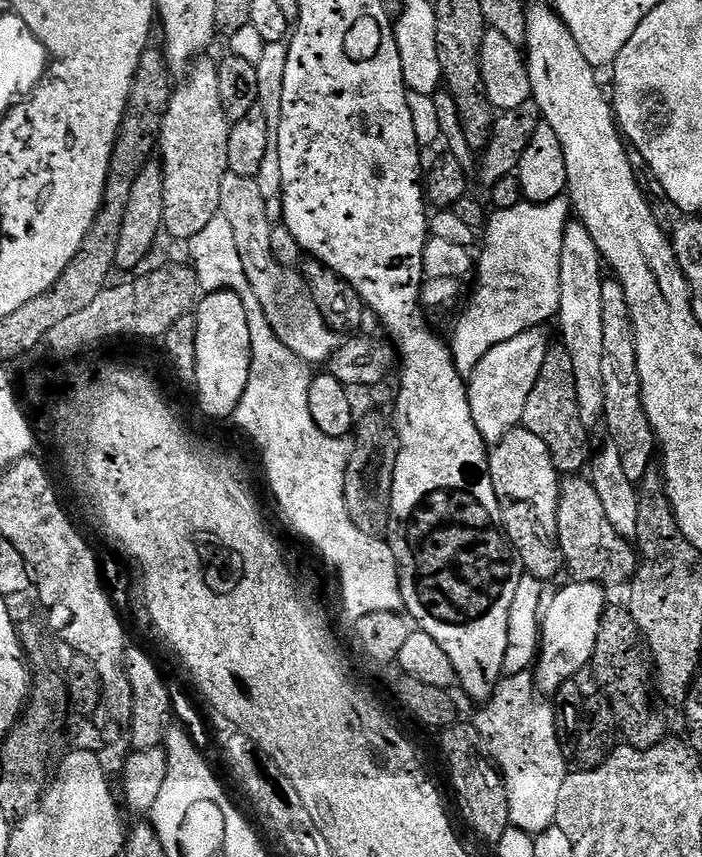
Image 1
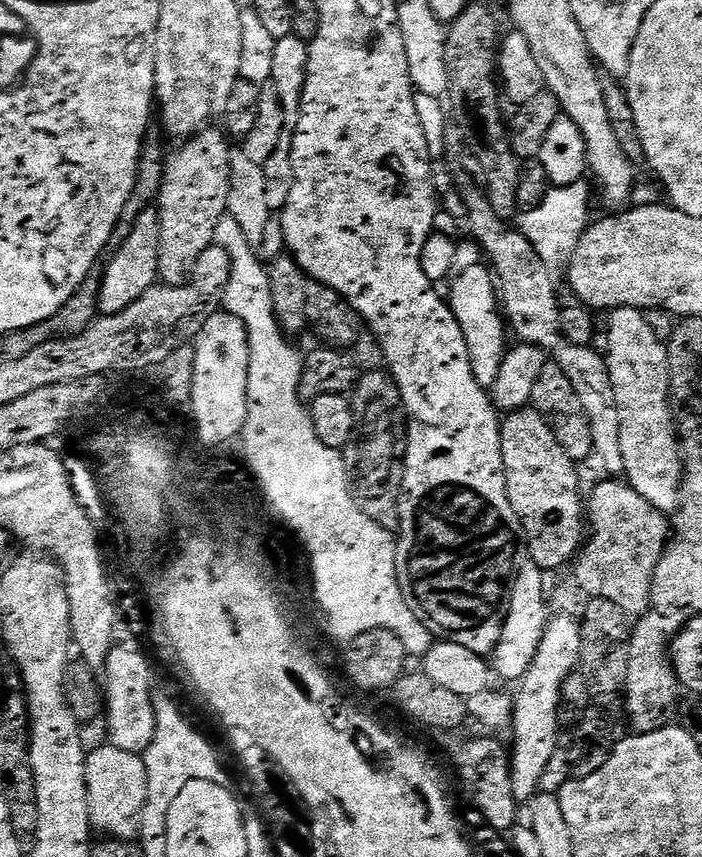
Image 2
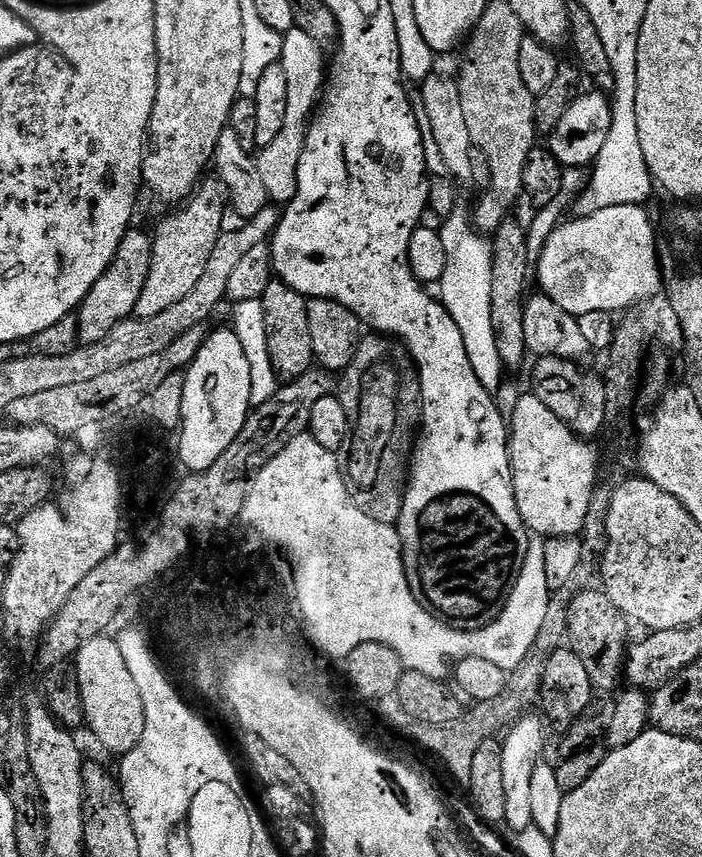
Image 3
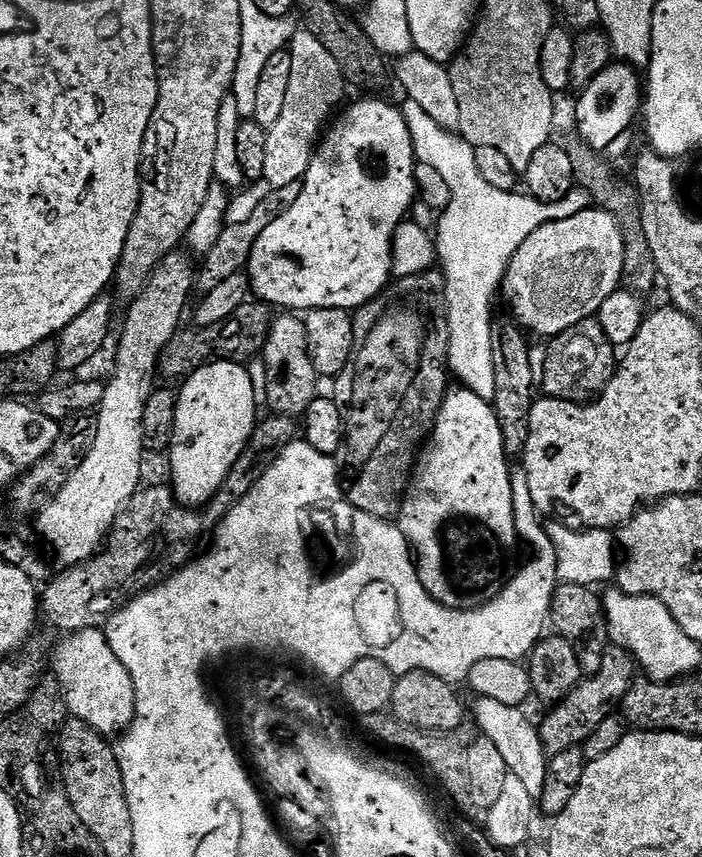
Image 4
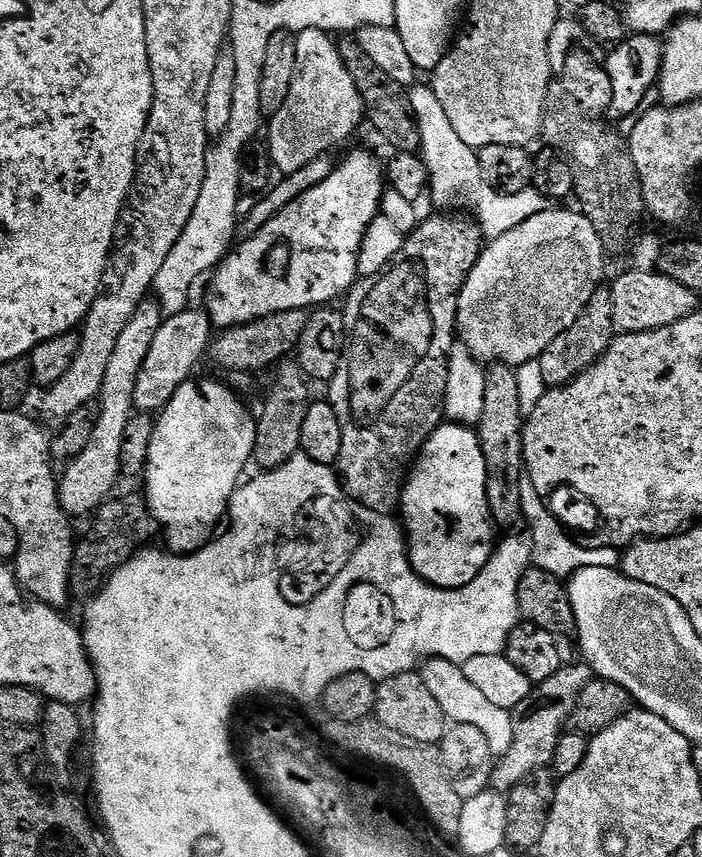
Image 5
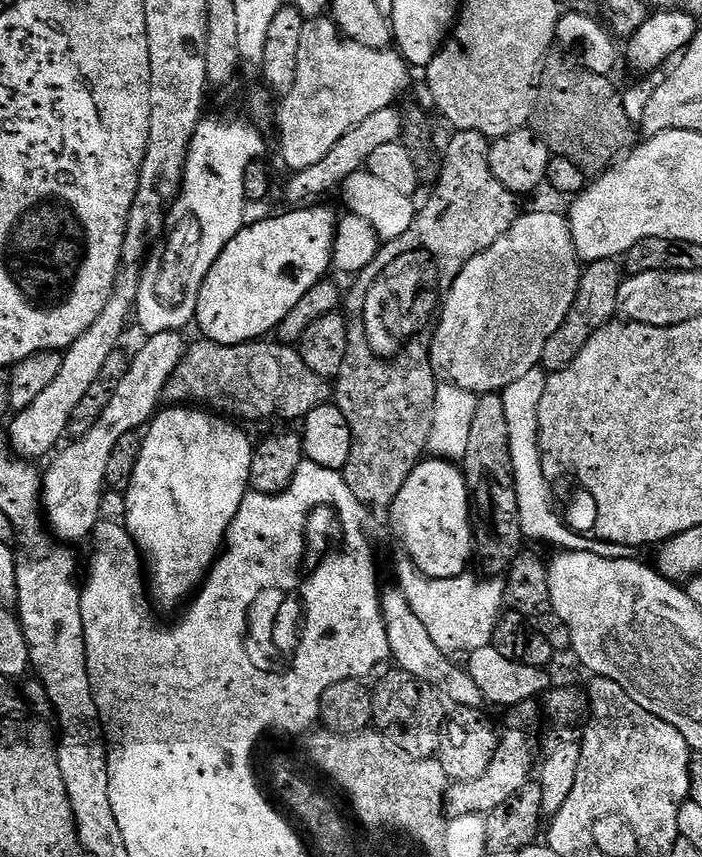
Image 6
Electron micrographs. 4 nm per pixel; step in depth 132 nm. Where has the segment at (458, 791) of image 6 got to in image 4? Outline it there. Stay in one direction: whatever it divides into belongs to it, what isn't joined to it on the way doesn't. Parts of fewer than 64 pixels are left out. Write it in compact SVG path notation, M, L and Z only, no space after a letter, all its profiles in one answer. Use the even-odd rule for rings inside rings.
M609 647L602 658L602 666L595 674L581 679L579 686L570 690L570 694L566 694L564 700L553 707L549 711L552 713L544 721L539 721L540 742L549 757L583 745L584 740L590 738L594 730L598 730L600 723L607 716L613 715L615 708L612 707L615 704L617 707L623 701L624 695L632 686L634 679L632 668L634 672L634 661L631 654L623 648Z

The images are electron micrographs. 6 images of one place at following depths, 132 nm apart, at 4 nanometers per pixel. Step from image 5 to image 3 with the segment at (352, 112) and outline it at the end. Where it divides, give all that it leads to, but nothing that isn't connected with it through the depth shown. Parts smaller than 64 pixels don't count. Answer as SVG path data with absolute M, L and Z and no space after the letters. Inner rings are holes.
M295 27L283 33L279 64L286 70L286 118L282 122L282 130L279 131L278 138L274 138L270 146L259 149L255 157L258 173L262 176L263 185L266 186L266 194L269 201L276 206L287 206L298 190L298 162L302 158L309 123L318 107L318 101L326 83L326 56L324 60L320 52L323 52L322 46L314 42L314 38L310 38L310 34L306 34L301 28Z

